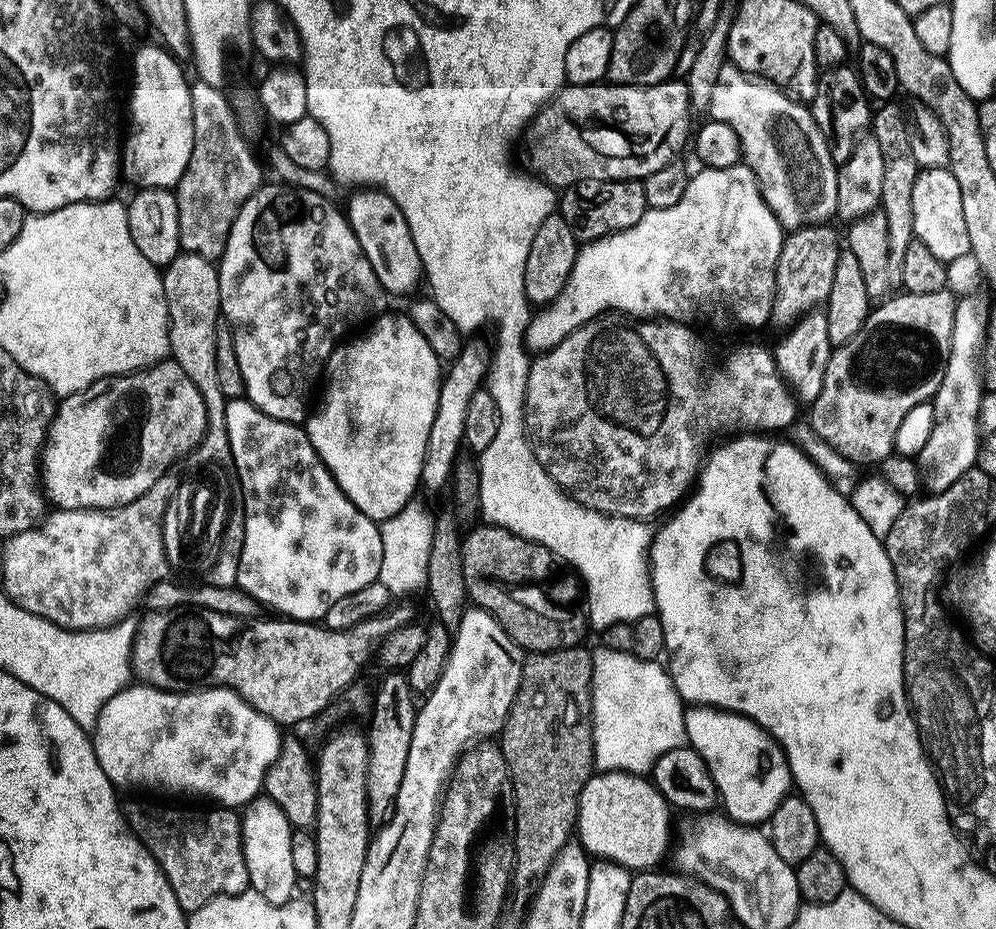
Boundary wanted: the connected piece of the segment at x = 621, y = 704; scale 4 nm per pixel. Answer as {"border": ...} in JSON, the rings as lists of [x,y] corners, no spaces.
{"border":[[[603,646],[592,652],[592,751],[597,769],[606,772],[644,774],[653,768],[656,759],[685,743],[685,701],[681,700],[672,678],[663,663],[639,660],[631,652],[619,652]]]}

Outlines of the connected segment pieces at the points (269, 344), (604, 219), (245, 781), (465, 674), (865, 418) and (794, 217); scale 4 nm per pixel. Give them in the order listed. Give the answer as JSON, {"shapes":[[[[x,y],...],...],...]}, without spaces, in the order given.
{"shapes":[[[[265,183],[251,198],[244,201],[238,218],[234,218],[234,226],[230,230],[230,238],[226,242],[226,250],[218,262],[218,271],[220,273],[220,310],[223,319],[227,320],[228,325],[232,328],[234,354],[238,358],[238,370],[242,370],[244,396],[254,407],[262,410],[270,418],[285,420],[288,424],[303,425],[310,415],[308,399],[312,396],[312,387],[315,386],[319,376],[321,379],[332,351],[345,339],[344,331],[354,327],[359,322],[360,316],[366,315],[367,312],[383,313],[386,293],[384,287],[378,282],[374,270],[368,265],[362,246],[358,242],[354,230],[348,224],[347,215],[341,209],[339,212],[328,201],[327,195],[307,186],[299,187],[287,188],[284,184]]],[[[587,180],[563,189],[558,200],[559,215],[572,225],[577,241],[593,242],[615,232],[625,232],[644,217],[648,208],[644,185],[639,180]]],[[[151,686],[139,687],[126,687],[106,702],[106,706],[100,711],[100,717],[96,720],[94,735],[91,737],[92,749],[96,751],[98,762],[104,773],[112,780],[113,785],[137,784],[140,788],[165,788],[168,792],[197,792],[200,796],[213,796],[216,799],[213,801],[220,806],[237,806],[236,804],[244,806],[249,800],[255,800],[257,796],[261,795],[264,787],[264,776],[268,773],[268,768],[278,758],[282,745],[281,729],[269,716],[264,716],[227,686],[209,686],[203,690],[189,690],[187,692],[170,692]]],[[[472,606],[463,613],[454,631],[452,649],[442,678],[436,683],[436,689],[427,693],[425,700],[428,701],[419,705],[410,754],[406,758],[406,774],[402,774],[402,786],[398,790],[394,811],[387,823],[375,833],[380,839],[380,848],[376,848],[380,856],[384,856],[384,852],[392,852],[392,848],[396,848],[402,858],[419,859],[425,855],[427,841],[423,836],[408,832],[408,836],[400,839],[404,820],[420,820],[425,828],[432,825],[432,818],[439,815],[446,785],[457,767],[456,759],[463,754],[464,747],[466,752],[473,742],[487,741],[504,727],[504,720],[516,703],[525,659],[522,649],[486,610]]],[[[846,345],[833,347],[822,390],[810,404],[812,428],[838,455],[856,464],[879,465],[893,455],[902,418],[906,418],[916,404],[931,401],[933,396],[928,388],[924,388],[924,392],[904,392],[904,396],[900,396],[900,392],[892,392],[892,396],[888,396],[888,392],[864,392],[864,388],[856,388],[856,384],[848,380],[848,356],[852,356],[852,352],[848,352]]],[[[725,62],[722,70],[718,70],[718,82],[714,82],[714,94],[706,112],[711,119],[729,124],[734,134],[738,134],[743,163],[756,175],[756,183],[764,194],[764,200],[776,215],[781,228],[795,230],[804,228],[807,224],[831,221],[836,216],[838,166],[830,158],[830,150],[814,122],[811,111],[801,101],[776,85],[761,82],[741,72],[735,64]]]]}

